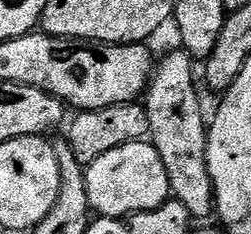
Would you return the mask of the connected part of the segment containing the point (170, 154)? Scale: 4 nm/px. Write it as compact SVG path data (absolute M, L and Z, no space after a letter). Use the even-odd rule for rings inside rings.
M177 48L174 54L158 61L153 77L143 95L143 105L149 121L149 138L163 156L163 168L167 168L167 180L172 197L187 208L194 218L205 218L214 213L213 185L207 164L207 114L201 111L201 98L193 87L194 59Z

